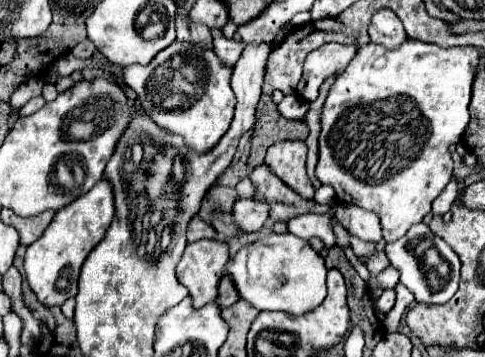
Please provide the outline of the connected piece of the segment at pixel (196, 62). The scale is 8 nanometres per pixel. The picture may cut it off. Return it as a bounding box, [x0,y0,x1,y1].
[121,42,235,154]

